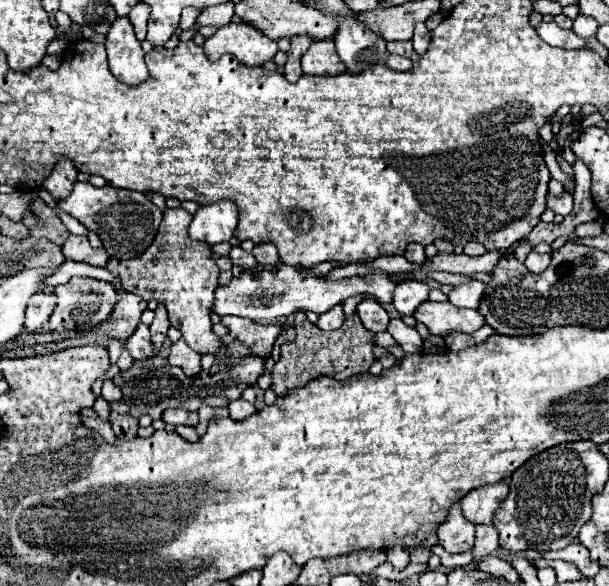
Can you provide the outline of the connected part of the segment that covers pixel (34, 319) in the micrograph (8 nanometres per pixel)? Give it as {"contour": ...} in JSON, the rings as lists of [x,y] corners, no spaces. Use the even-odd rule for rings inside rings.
{"contour":[[[40,292],[40,306],[28,306],[26,308],[26,324],[24,330],[28,332],[44,332],[46,330],[46,322],[54,310],[54,296],[52,294],[44,294]]]}

